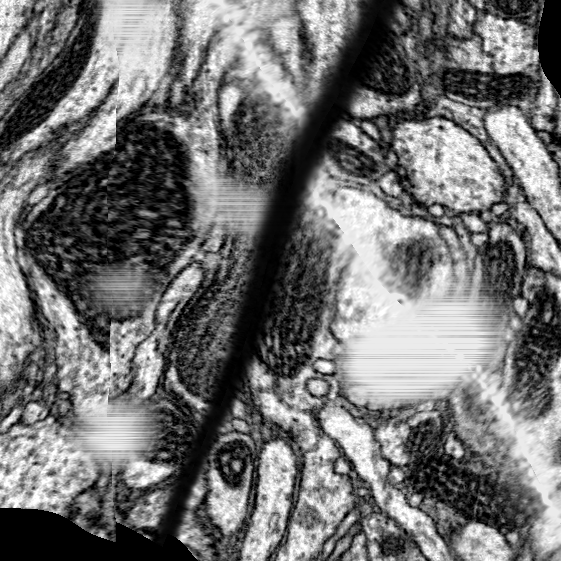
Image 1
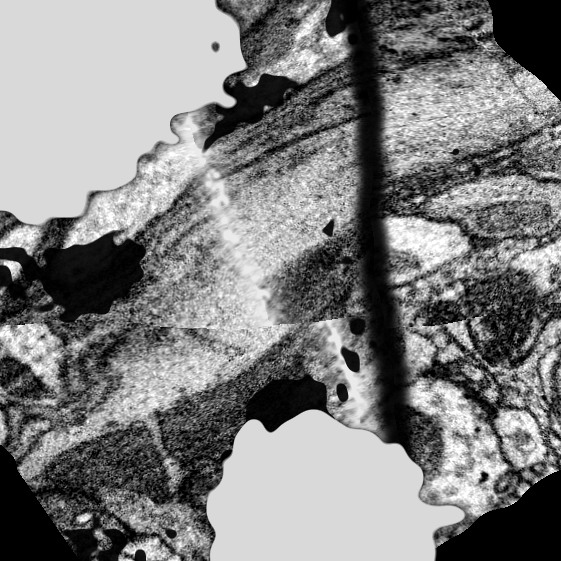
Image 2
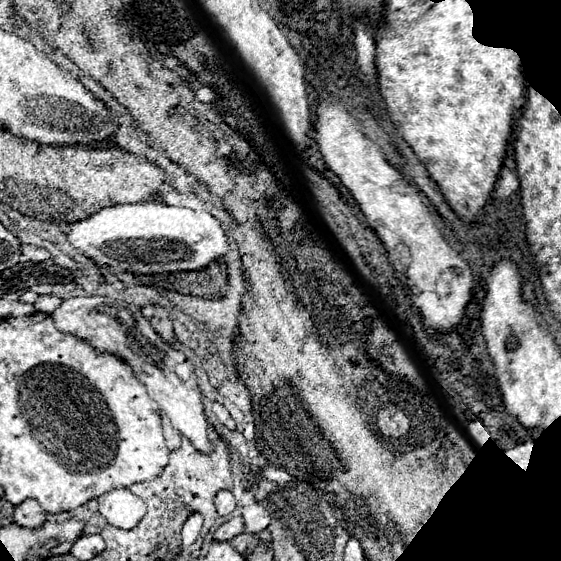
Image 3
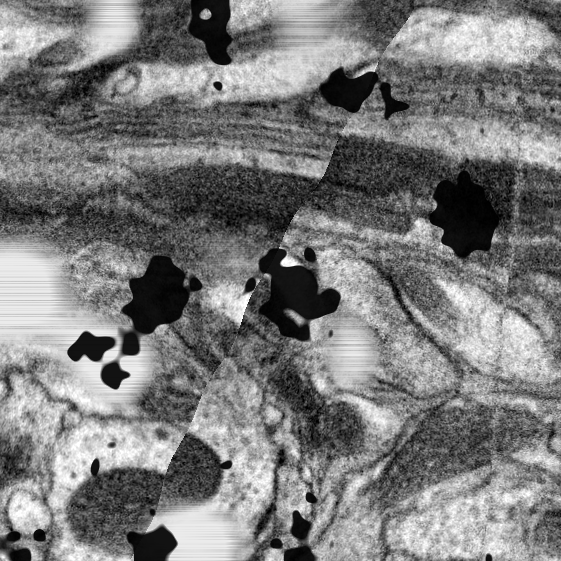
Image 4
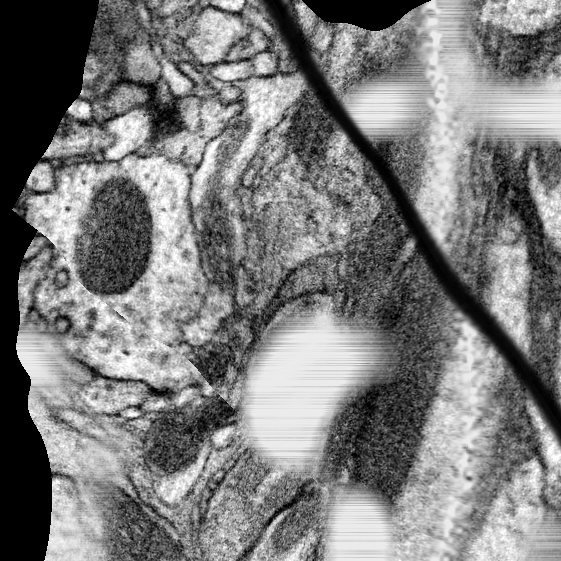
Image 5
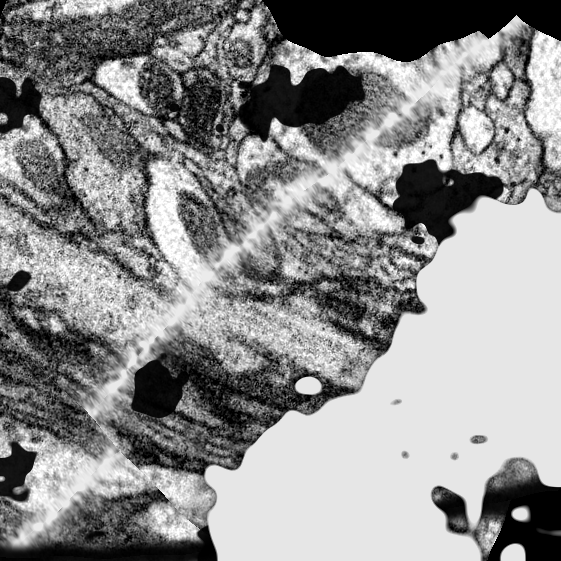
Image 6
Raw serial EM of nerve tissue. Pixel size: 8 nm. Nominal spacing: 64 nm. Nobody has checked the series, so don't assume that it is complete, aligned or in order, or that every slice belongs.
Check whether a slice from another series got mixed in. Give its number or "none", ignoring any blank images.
1

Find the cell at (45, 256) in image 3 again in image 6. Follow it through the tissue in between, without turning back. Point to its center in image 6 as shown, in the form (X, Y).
(173, 127)

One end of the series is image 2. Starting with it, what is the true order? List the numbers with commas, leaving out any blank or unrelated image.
2, 6, 3, 4, 5

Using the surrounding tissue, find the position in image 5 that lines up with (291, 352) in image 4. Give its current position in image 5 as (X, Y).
(229, 378)

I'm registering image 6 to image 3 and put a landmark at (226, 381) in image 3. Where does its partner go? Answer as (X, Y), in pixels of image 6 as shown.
(368, 278)

